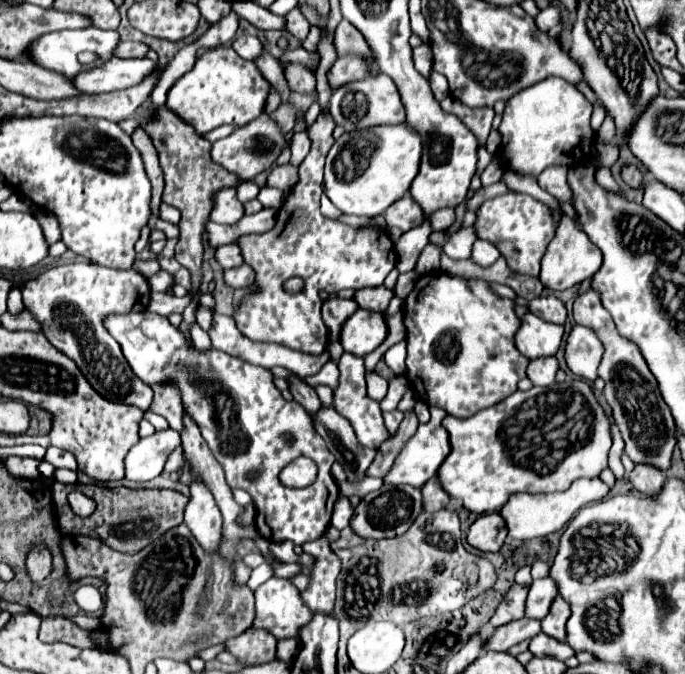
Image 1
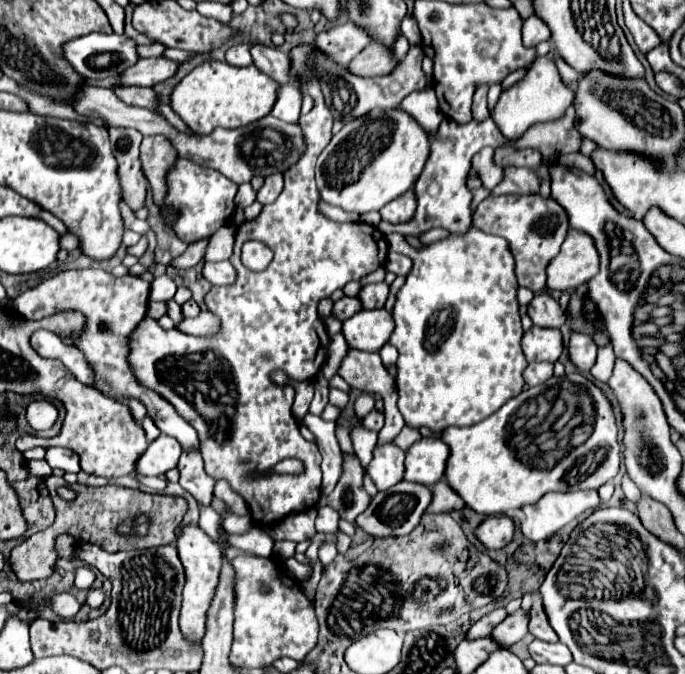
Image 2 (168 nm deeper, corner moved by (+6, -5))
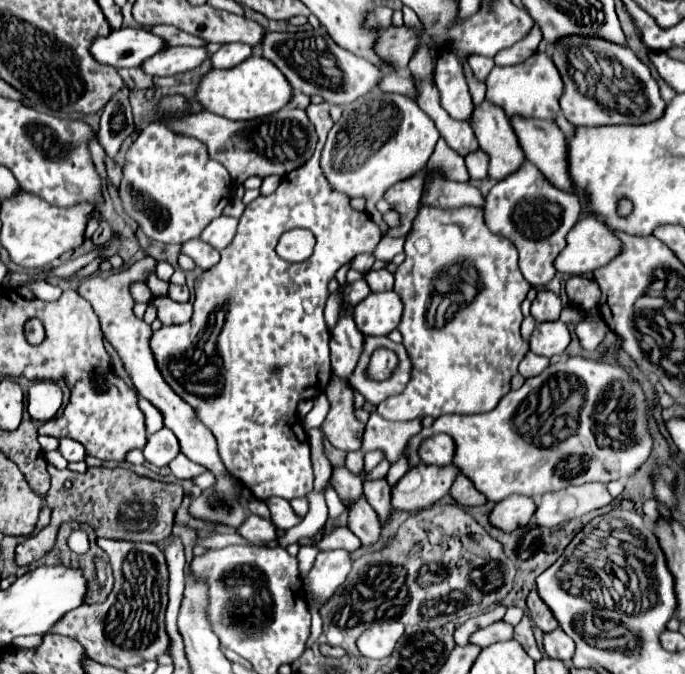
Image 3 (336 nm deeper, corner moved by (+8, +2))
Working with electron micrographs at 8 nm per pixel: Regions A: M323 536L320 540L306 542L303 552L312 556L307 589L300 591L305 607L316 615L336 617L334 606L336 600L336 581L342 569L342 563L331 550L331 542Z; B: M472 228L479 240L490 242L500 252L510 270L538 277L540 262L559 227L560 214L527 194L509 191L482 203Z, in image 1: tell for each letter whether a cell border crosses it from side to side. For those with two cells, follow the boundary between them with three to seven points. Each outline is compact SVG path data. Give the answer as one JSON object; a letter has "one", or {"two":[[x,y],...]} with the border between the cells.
{"A":"one","B":"one"}

